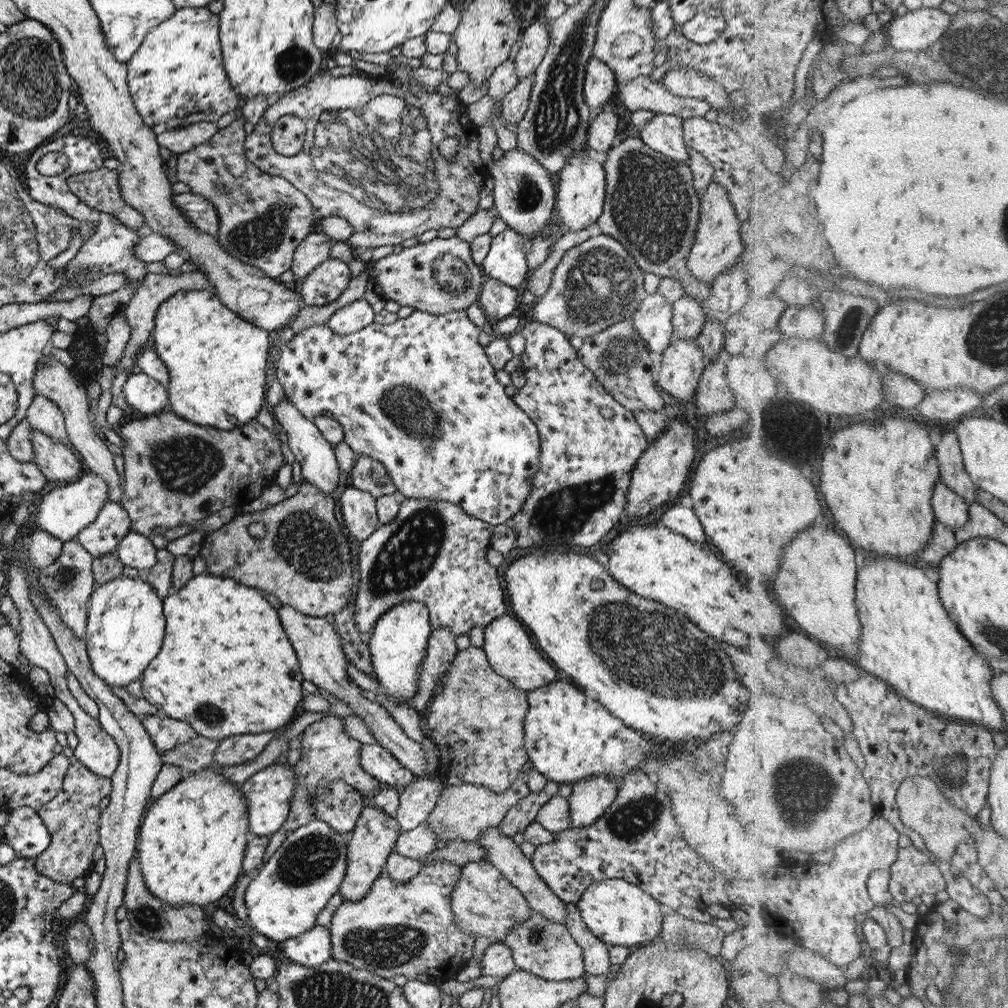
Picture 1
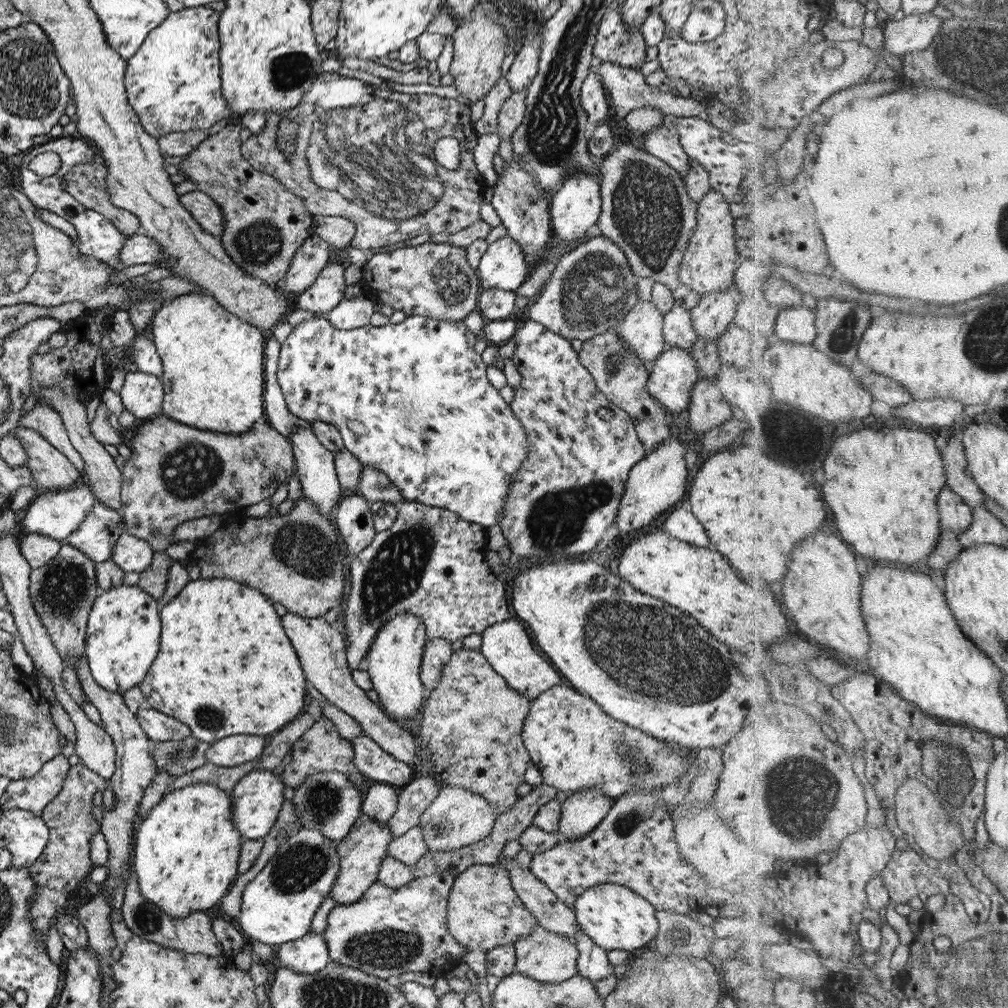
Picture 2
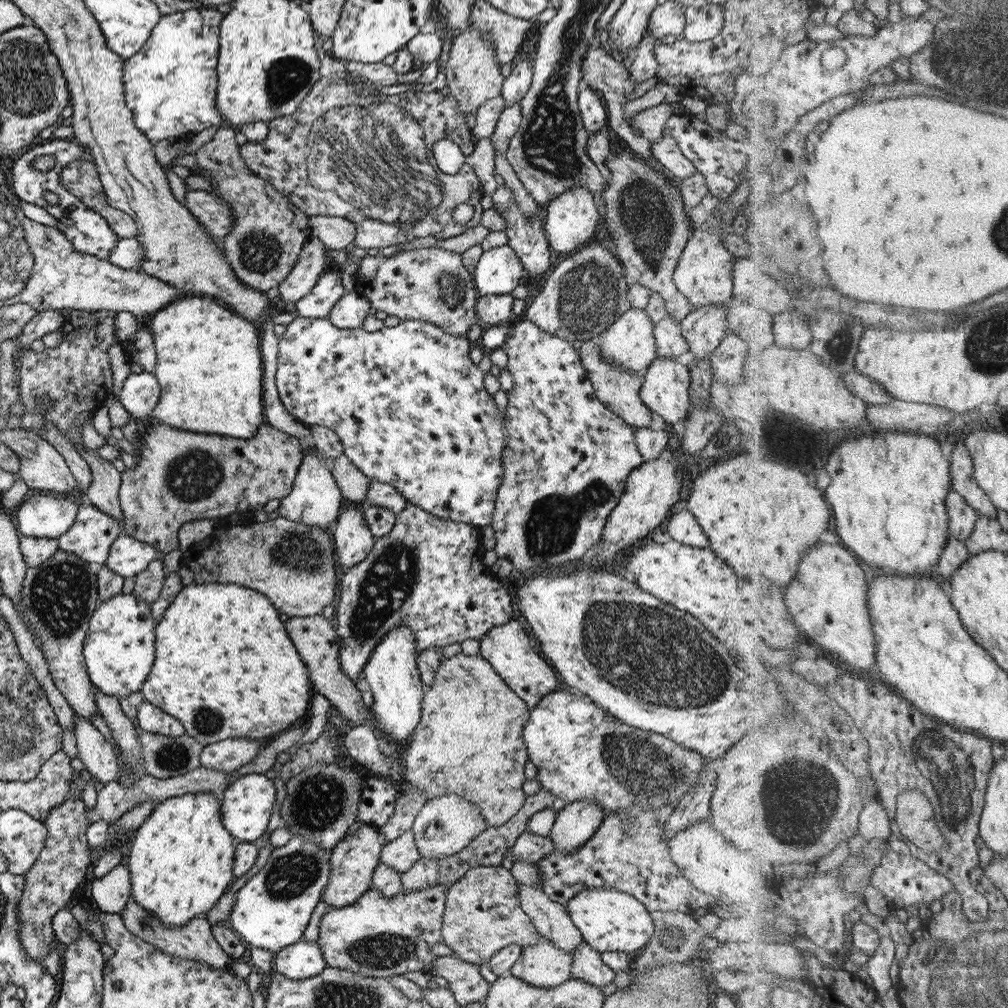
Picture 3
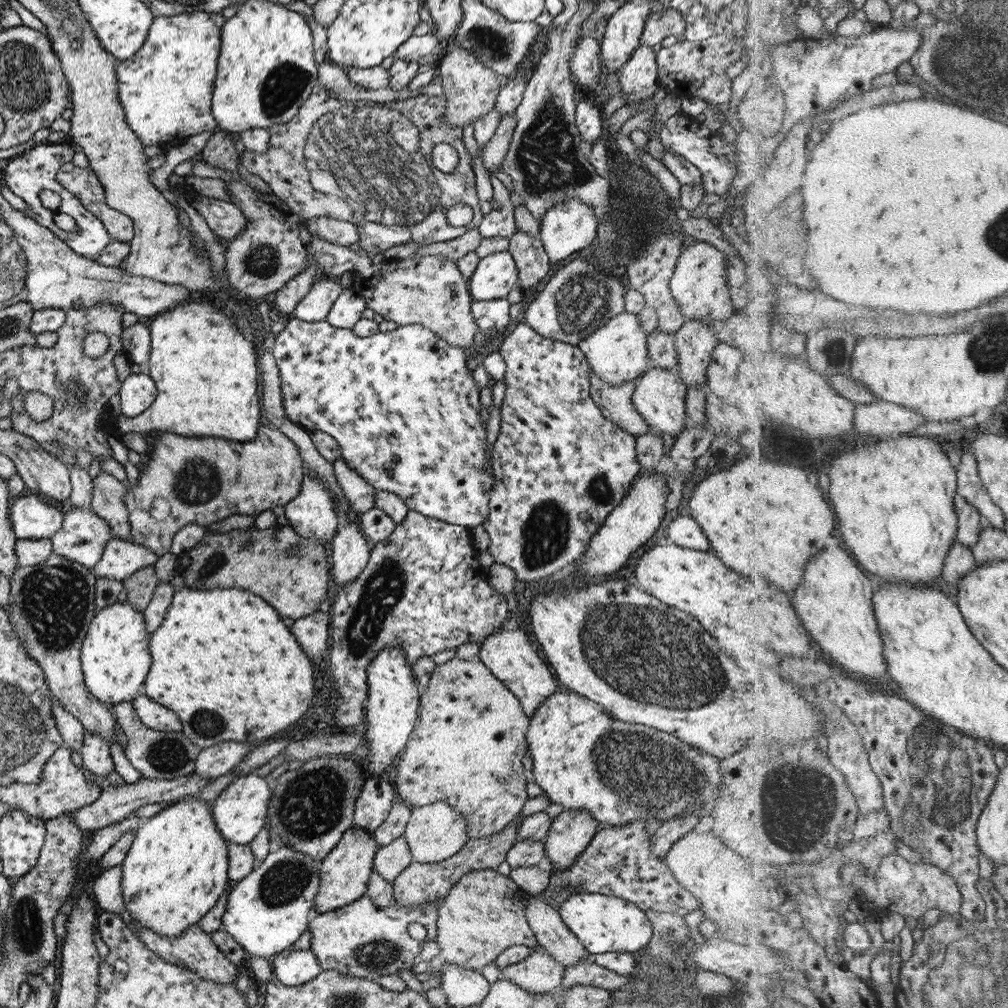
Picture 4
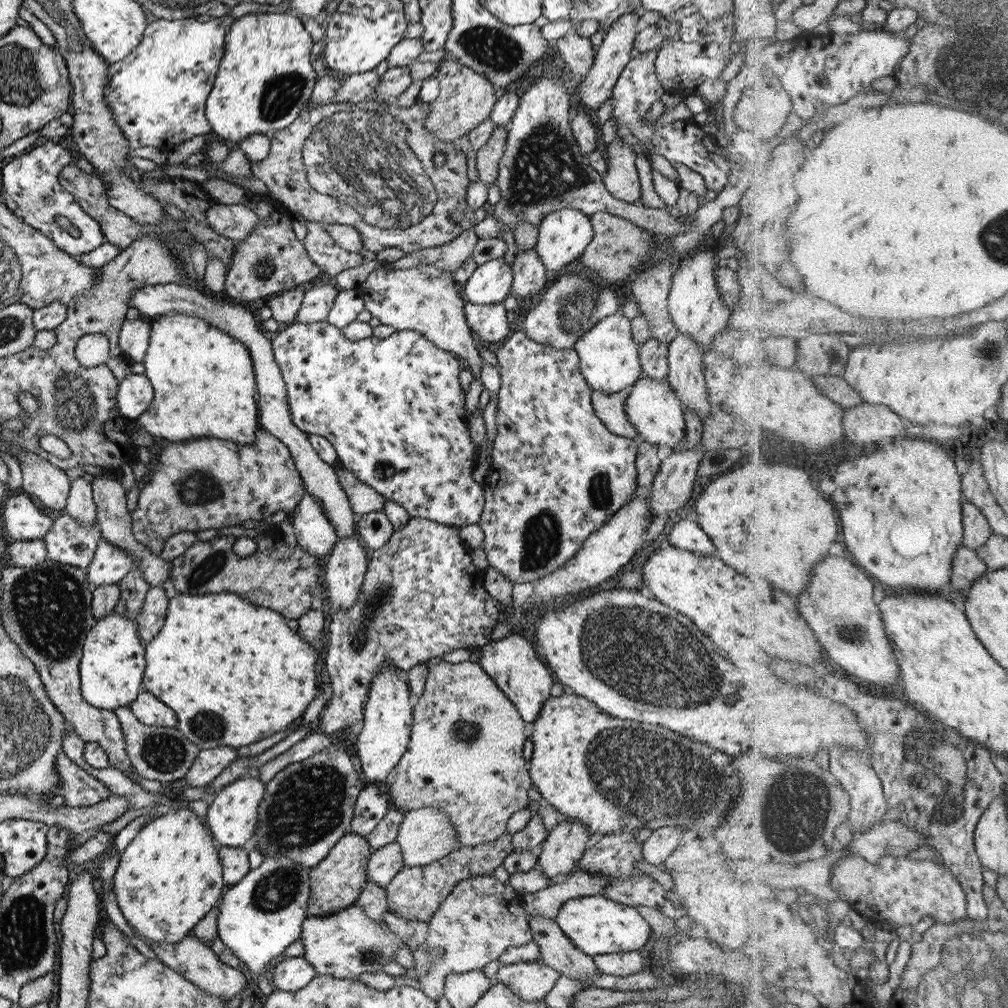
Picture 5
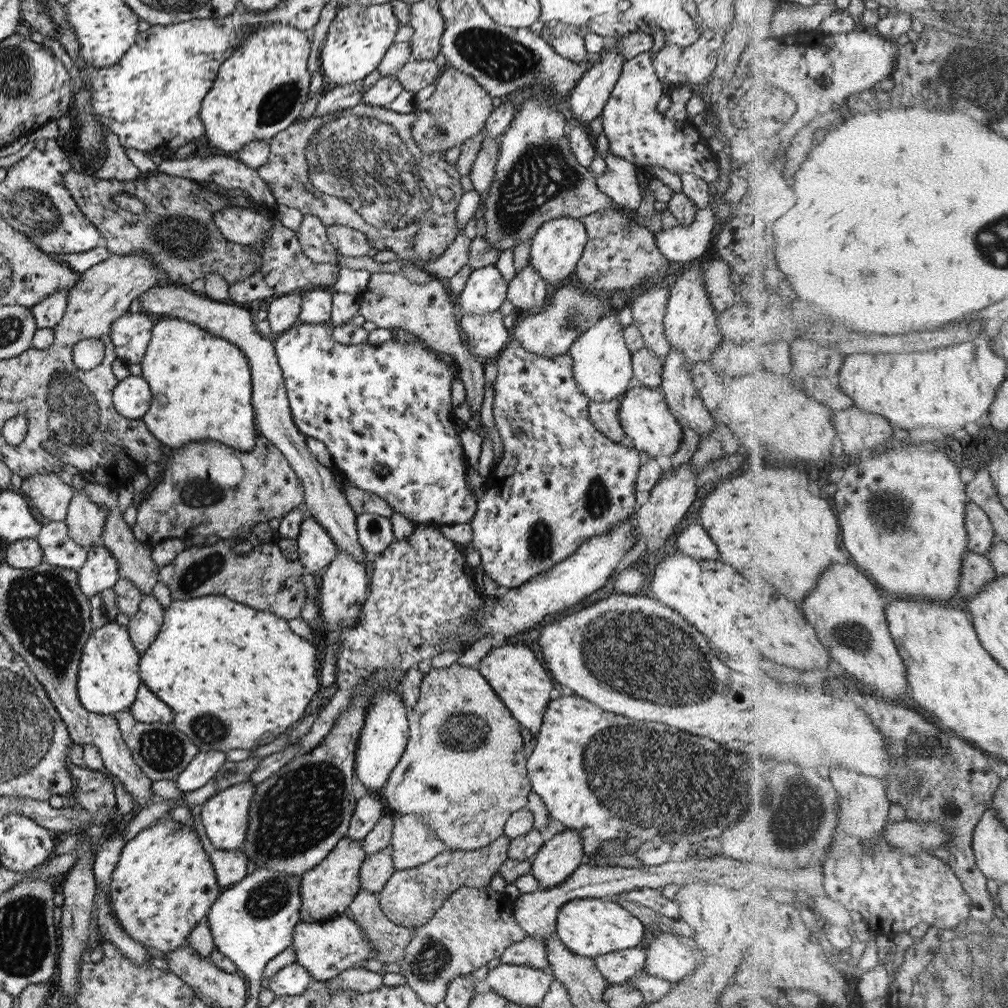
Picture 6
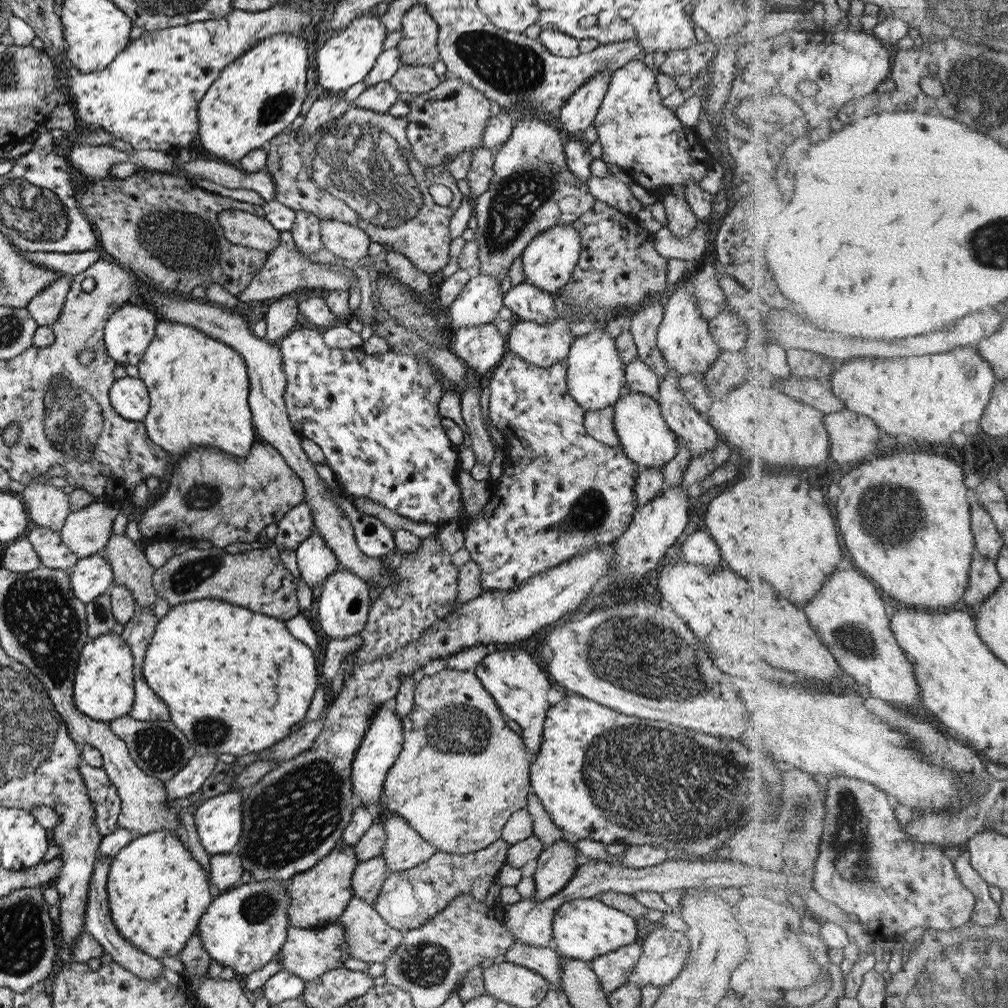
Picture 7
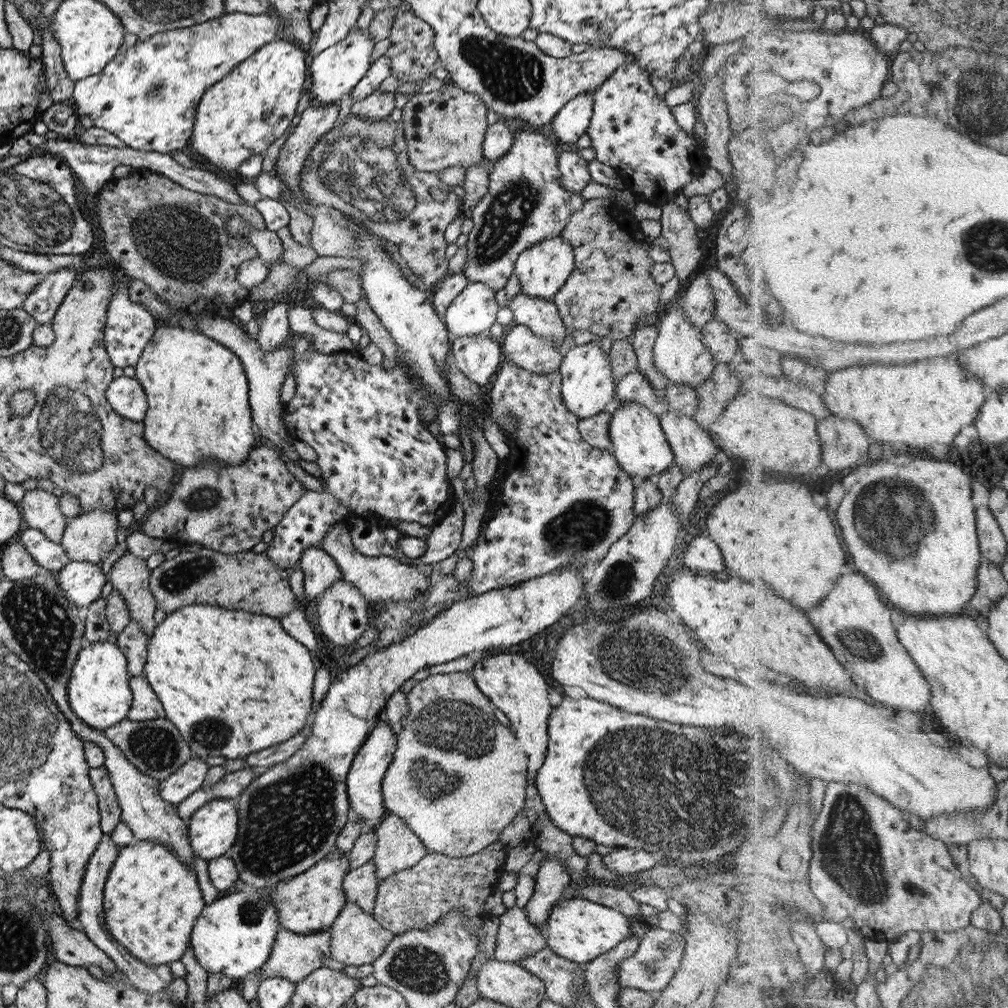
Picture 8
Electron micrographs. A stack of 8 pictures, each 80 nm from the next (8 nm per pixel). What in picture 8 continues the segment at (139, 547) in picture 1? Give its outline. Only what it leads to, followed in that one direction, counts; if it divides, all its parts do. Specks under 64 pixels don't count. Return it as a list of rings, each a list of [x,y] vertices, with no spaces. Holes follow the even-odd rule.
[[[69,562],[53,576],[59,590],[75,608],[87,607],[105,585],[105,574],[91,562]]]

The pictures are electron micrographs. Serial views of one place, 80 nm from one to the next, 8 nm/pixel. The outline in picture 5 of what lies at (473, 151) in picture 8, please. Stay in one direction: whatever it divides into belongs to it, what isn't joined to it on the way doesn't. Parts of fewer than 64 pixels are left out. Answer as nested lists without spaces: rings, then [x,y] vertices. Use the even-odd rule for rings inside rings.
[[[451,56],[445,58],[437,65],[437,81],[439,81],[439,94],[429,103],[429,115],[423,123],[423,128],[437,140],[449,142],[469,134],[477,124],[483,122],[493,109],[495,91],[493,85],[483,74],[465,68]]]

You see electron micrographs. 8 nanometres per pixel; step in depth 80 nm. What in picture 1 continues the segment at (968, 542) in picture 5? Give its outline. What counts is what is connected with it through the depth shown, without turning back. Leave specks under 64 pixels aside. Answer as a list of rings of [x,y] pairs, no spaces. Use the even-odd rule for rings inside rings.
[[[942,480],[935,485],[932,505],[937,520],[955,531],[970,517],[970,504],[964,496],[951,490]]]

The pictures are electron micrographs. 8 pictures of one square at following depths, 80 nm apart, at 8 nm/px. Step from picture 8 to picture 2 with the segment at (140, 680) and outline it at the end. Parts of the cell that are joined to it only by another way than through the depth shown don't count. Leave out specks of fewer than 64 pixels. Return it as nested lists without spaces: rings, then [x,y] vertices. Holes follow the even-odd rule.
[[[143,707],[134,713],[145,736],[154,742],[166,740],[183,740],[192,732],[189,727],[170,716],[165,716],[150,707]]]

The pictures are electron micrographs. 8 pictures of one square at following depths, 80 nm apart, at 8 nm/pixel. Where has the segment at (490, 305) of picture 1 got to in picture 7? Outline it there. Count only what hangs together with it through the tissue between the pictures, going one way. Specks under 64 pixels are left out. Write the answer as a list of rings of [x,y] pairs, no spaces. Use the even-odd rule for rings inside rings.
[[[495,322],[458,328],[448,341],[448,349],[480,380],[491,373],[506,353],[506,339],[497,331]]]

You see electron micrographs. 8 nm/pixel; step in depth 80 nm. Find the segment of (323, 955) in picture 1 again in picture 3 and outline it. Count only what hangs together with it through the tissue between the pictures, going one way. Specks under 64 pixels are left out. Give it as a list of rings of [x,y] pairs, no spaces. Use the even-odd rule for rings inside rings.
[[[301,940],[280,948],[275,954],[273,964],[275,964],[276,972],[284,974],[289,980],[301,980],[319,974],[326,967],[316,941],[305,942]]]

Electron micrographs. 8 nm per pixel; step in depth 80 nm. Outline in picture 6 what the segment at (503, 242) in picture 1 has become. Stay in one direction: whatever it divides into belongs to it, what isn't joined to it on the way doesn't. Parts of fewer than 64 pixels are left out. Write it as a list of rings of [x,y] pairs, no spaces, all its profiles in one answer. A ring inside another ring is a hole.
[[[493,265],[472,269],[455,299],[456,319],[463,313],[488,313],[506,299],[507,283]]]

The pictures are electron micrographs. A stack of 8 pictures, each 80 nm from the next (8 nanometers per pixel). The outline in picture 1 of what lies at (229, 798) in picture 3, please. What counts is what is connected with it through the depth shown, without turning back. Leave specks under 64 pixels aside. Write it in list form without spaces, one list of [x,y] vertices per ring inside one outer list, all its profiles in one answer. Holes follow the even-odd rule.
[[[271,763],[262,770],[258,770],[253,776],[246,778],[243,784],[240,784],[240,791],[246,800],[247,828],[251,837],[268,837],[283,825],[287,813],[290,812],[295,781],[296,774],[291,765]]]

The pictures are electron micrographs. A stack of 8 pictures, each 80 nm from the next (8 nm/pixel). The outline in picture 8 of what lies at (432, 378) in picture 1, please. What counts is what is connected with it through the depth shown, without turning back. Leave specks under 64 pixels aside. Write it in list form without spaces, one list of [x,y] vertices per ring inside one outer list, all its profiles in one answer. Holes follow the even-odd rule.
[[[309,335],[291,336],[286,348],[293,351],[292,359],[288,364],[288,370],[291,371],[294,378],[294,393],[283,404],[282,421],[287,434],[290,434],[293,440],[303,441],[305,444],[309,444],[316,452],[317,458],[315,464],[320,470],[320,476],[317,476],[317,479],[320,479],[322,482],[323,489],[321,489],[321,492],[307,490],[300,496],[299,500],[295,501],[295,504],[292,504],[287,509],[287,512],[284,512],[281,520],[271,528],[273,530],[273,538],[271,542],[266,544],[267,548],[263,551],[263,554],[269,560],[272,560],[281,572],[287,573],[289,572],[288,569],[297,568],[303,550],[307,550],[311,545],[315,546],[315,548],[321,546],[323,535],[326,533],[330,524],[333,524],[335,521],[344,521],[345,516],[351,515],[355,517],[367,517],[368,519],[377,521],[393,519],[396,521],[417,523],[423,526],[435,526],[448,513],[454,500],[452,498],[452,486],[445,475],[446,448],[442,447],[435,437],[432,437],[432,434],[428,431],[428,423],[419,417],[419,408],[430,402],[430,396],[424,391],[424,388],[420,387],[420,384],[409,376],[408,370],[397,359],[394,360],[394,366],[391,370],[386,371],[381,363],[377,365],[368,364],[358,354],[354,354],[351,351],[322,354],[314,350]]]

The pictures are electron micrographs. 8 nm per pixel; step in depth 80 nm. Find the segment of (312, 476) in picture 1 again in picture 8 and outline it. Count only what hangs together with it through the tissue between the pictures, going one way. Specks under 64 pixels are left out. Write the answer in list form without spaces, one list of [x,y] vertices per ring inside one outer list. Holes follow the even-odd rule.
[[[311,545],[307,550],[303,550],[299,564],[299,571],[303,573],[303,592],[305,601],[301,607],[312,607],[319,595],[331,587],[333,582],[342,579],[342,574],[337,568],[337,564],[327,556],[321,546],[315,548]]]

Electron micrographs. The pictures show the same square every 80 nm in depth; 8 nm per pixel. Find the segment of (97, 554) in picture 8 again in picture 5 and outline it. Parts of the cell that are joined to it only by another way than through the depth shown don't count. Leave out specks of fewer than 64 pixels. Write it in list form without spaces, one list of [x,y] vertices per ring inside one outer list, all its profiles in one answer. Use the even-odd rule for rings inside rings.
[[[76,477],[70,481],[70,487],[63,512],[71,515],[74,521],[86,525],[95,523],[95,505],[92,501],[92,483],[83,477]]]

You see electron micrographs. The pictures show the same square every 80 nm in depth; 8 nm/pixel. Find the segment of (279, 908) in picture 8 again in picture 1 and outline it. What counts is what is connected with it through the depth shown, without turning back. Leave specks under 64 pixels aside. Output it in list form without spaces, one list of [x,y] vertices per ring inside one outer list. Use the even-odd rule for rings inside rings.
[[[364,804],[346,848],[346,867],[338,892],[343,901],[361,900],[381,874],[399,832],[396,820],[381,809]]]

